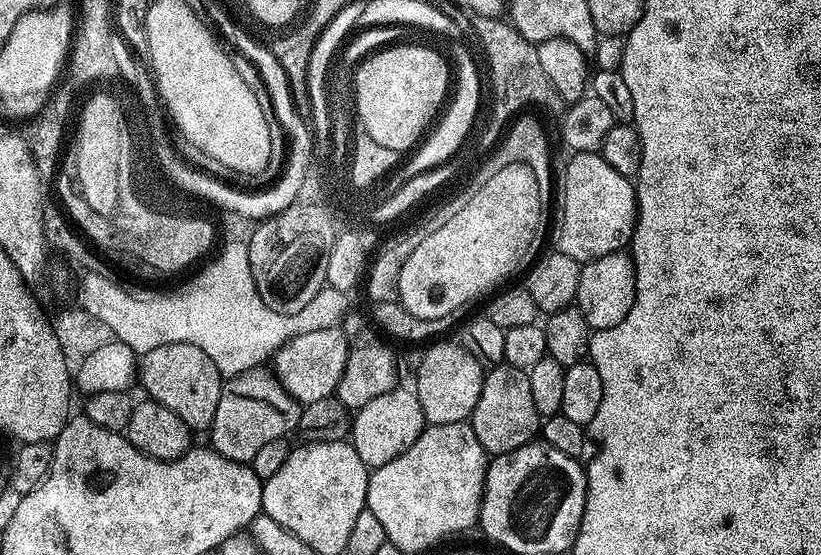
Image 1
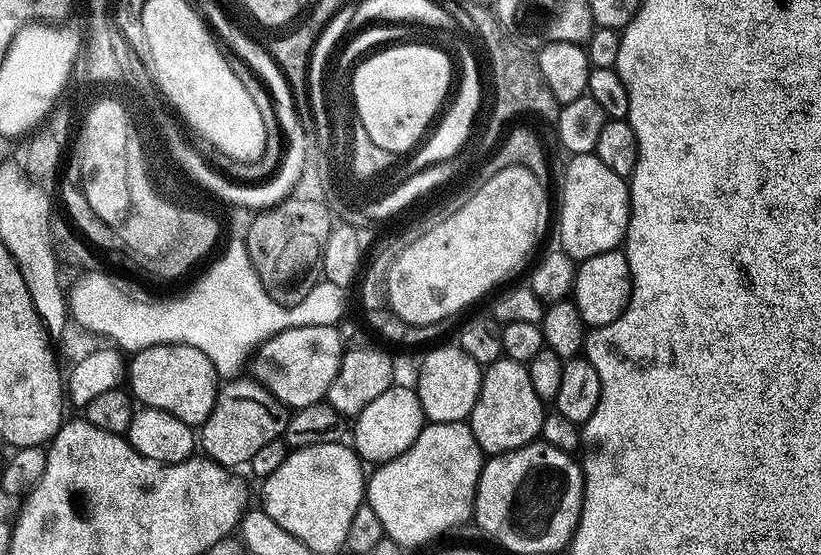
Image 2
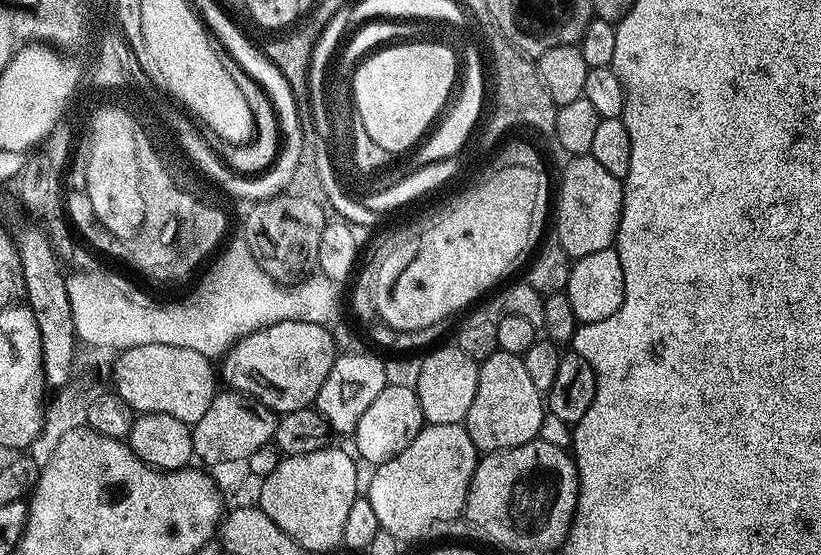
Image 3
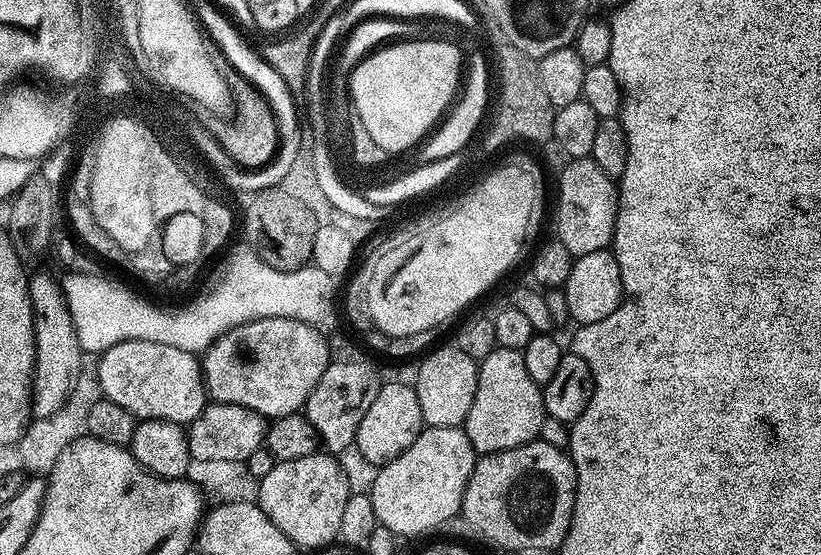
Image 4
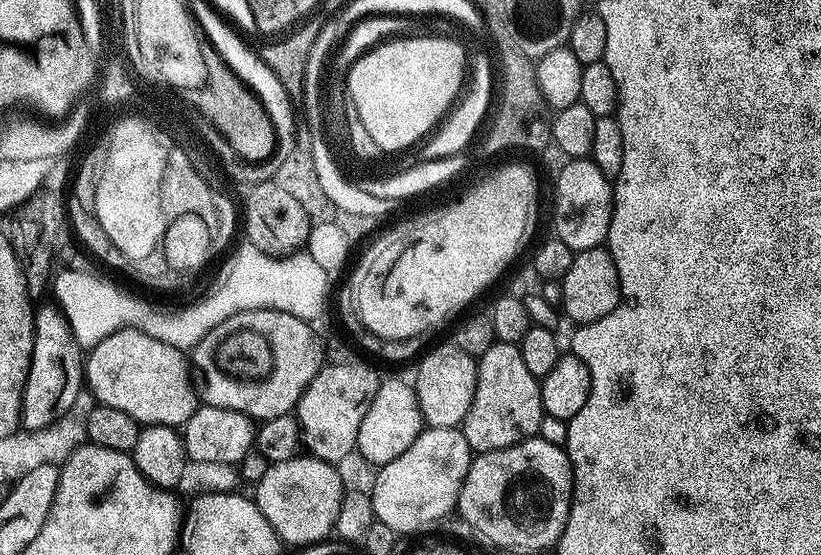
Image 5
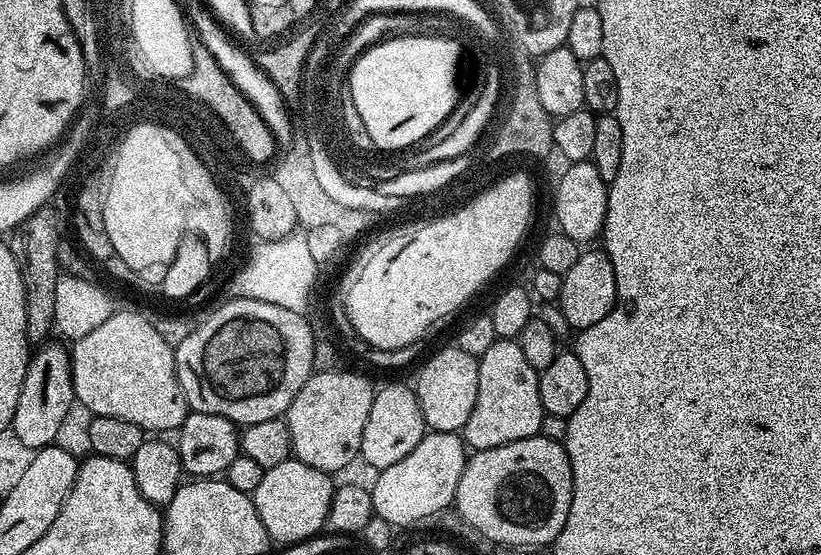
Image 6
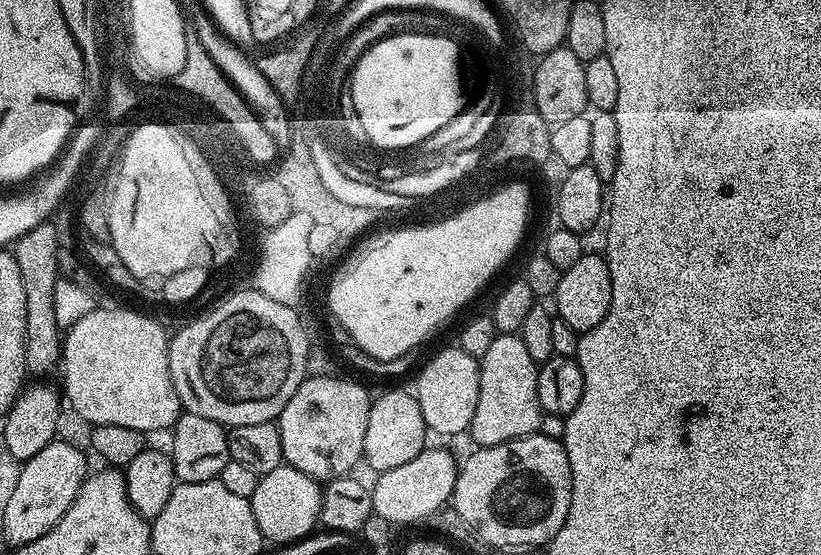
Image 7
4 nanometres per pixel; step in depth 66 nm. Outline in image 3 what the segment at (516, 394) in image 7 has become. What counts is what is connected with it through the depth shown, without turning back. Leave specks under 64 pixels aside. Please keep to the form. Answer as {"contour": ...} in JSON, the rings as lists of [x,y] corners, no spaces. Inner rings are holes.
{"contour":[[[496,351],[479,361],[478,390],[464,419],[464,429],[470,434],[477,453],[501,452],[537,439],[546,411],[545,397],[534,386],[534,378],[526,370],[523,356]]]}

